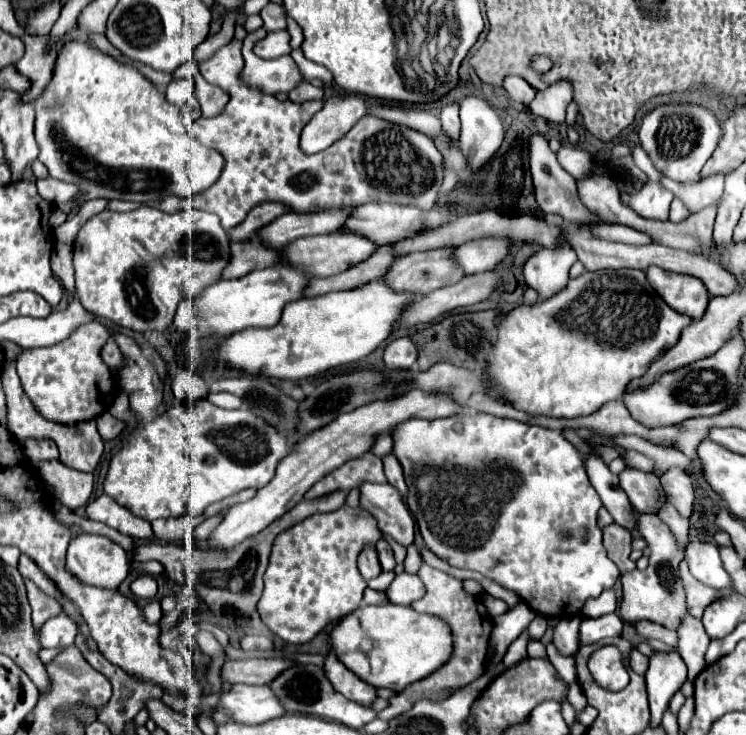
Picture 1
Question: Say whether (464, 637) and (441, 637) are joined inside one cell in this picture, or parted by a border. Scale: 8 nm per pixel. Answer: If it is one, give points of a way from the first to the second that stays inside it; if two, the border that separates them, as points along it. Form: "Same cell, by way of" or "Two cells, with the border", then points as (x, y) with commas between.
Two cells, with the border (431, 676), (431, 674), (445, 667), (447, 662), (450, 662), (451, 656), (454, 655), (452, 630), (443, 618), (420, 613), (414, 609)

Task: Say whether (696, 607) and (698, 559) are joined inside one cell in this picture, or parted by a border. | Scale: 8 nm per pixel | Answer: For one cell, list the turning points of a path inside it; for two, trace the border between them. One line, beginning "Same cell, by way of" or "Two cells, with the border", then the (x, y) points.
Two cells, with the border (684, 561), (689, 563), (691, 574), (699, 582), (715, 590), (725, 591), (729, 589), (732, 591)

